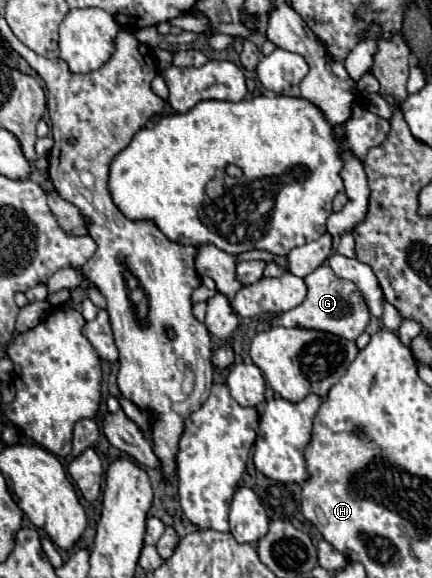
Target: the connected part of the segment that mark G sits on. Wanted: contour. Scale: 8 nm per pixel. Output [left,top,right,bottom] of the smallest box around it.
[270,263,370,341]

